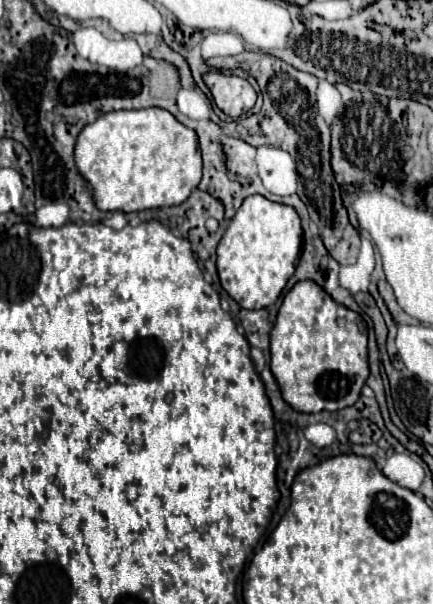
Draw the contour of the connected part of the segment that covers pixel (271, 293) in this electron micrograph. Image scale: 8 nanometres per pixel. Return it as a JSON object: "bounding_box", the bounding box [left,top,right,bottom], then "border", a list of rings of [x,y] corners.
{"bounding_box":[217,194,301,310],"border":[[[259,194],[245,198],[217,246],[217,272],[223,290],[247,310],[273,304],[295,272],[301,254],[301,236],[301,222],[291,206],[269,202]]]}

